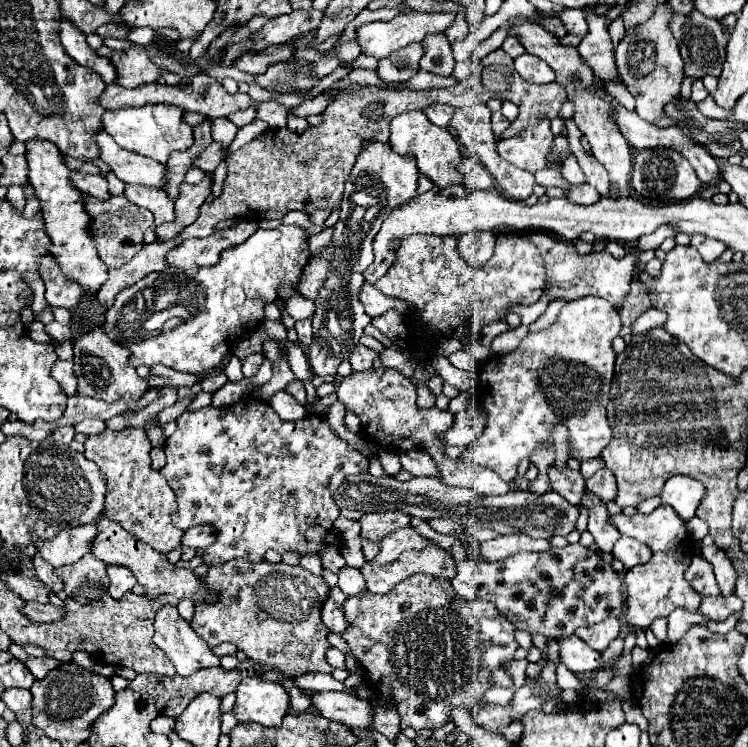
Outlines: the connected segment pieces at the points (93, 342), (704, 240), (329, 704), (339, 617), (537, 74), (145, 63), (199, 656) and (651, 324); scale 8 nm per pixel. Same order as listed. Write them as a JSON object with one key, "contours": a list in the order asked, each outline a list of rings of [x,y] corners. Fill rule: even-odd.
{"contours":[[[[102,328],[84,332],[74,340],[74,372],[78,376],[78,390],[84,396],[104,400],[104,402],[116,402],[120,398],[140,400],[148,392],[148,382],[136,374],[136,368],[130,366],[130,350],[124,346],[118,346],[114,340],[110,340]]],[[[694,234],[692,236],[692,244],[706,262],[714,262],[724,250],[726,250],[726,244],[720,242],[720,240],[714,240],[714,238],[708,238],[708,236],[702,236],[702,234]]],[[[314,692],[312,696],[314,708],[328,716],[328,720],[340,720],[350,728],[374,730],[374,708],[370,702],[344,692]]],[[[332,588],[322,608],[322,620],[334,634],[342,634],[350,626],[348,620],[344,618],[344,600],[346,600],[344,592],[340,588]]],[[[522,54],[514,60],[516,72],[530,84],[548,84],[554,82],[554,72],[544,64],[544,60],[532,56],[532,54]]],[[[102,46],[100,50],[96,50],[96,54],[108,58],[114,64],[116,84],[124,88],[152,84],[156,82],[158,74],[162,74],[162,70],[150,62],[144,46],[132,46],[130,50],[120,50],[120,52]]],[[[174,606],[160,608],[154,630],[154,644],[168,654],[180,676],[190,676],[202,668],[220,666],[220,658],[192,630],[192,626],[180,618]]],[[[646,310],[634,324],[632,324],[632,334],[644,334],[646,330],[652,330],[652,328],[660,328],[664,322],[666,322],[666,314],[662,310]]]]}

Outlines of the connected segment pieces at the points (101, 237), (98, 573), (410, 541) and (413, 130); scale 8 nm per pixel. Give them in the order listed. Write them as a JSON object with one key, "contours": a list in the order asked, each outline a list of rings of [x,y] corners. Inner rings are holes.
{"contours":[[[[92,196],[84,198],[86,210],[92,216],[92,234],[98,244],[98,252],[102,258],[120,258],[122,264],[130,262],[142,248],[142,236],[144,232],[154,226],[154,216],[146,208],[140,208],[126,200],[124,196],[112,196],[106,202],[100,202]]],[[[94,554],[80,558],[76,564],[56,568],[56,574],[64,580],[64,590],[70,598],[80,604],[98,600],[108,586],[108,574],[104,572],[106,564]]],[[[398,528],[396,532],[388,534],[382,542],[380,542],[380,552],[376,554],[374,562],[376,564],[390,564],[392,560],[396,560],[404,550],[422,550],[426,548],[430,542],[422,536],[418,536],[414,532],[414,528]]],[[[404,112],[396,116],[390,124],[390,144],[394,152],[400,152],[402,156],[416,158],[418,170],[430,178],[438,188],[448,188],[452,184],[462,184],[462,174],[458,172],[458,164],[462,160],[460,148],[450,136],[446,128],[432,126],[432,122],[422,112]]]]}

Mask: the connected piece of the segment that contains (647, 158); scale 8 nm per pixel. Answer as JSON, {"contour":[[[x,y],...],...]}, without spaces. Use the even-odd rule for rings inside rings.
{"contour":[[[650,148],[650,150],[638,152],[632,168],[634,170],[632,170],[630,186],[636,190],[636,194],[640,198],[646,198],[646,200],[680,202],[680,200],[692,198],[702,188],[700,178],[696,176],[690,162],[684,156],[680,156],[678,152],[672,152],[668,148]]]}

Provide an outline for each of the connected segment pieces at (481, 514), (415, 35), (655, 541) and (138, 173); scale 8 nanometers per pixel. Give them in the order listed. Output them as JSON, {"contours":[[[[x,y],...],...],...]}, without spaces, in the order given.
{"contours":[[[[372,474],[348,476],[348,480],[340,484],[338,508],[352,508],[362,514],[396,508],[422,520],[448,518],[458,524],[466,524],[470,530],[492,528],[498,534],[526,532],[530,538],[548,538],[548,540],[556,534],[558,536],[570,534],[576,528],[576,520],[578,520],[578,506],[568,504],[556,492],[546,492],[542,496],[536,496],[528,490],[510,488],[504,496],[486,496],[468,488],[446,486],[434,476],[418,476],[418,478],[412,478],[410,482],[398,482],[392,476],[374,478]]],[[[408,12],[408,14],[398,14],[388,22],[370,22],[364,24],[362,28],[356,30],[356,40],[364,48],[366,56],[374,58],[386,58],[394,50],[400,50],[412,42],[422,42],[428,34],[438,34],[444,32],[456,18],[456,12]]],[[[658,506],[652,514],[618,514],[612,516],[612,524],[626,536],[644,542],[652,550],[652,562],[634,570],[634,576],[624,576],[626,590],[626,620],[634,626],[646,628],[656,618],[668,618],[676,608],[686,608],[688,612],[698,612],[700,594],[686,582],[684,572],[692,562],[692,550],[688,542],[688,532],[684,520],[676,516],[674,508]]],[[[104,130],[94,136],[102,154],[100,158],[112,168],[112,172],[126,184],[142,184],[150,188],[166,190],[166,164],[152,158],[144,158],[136,152],[120,148]]]]}

